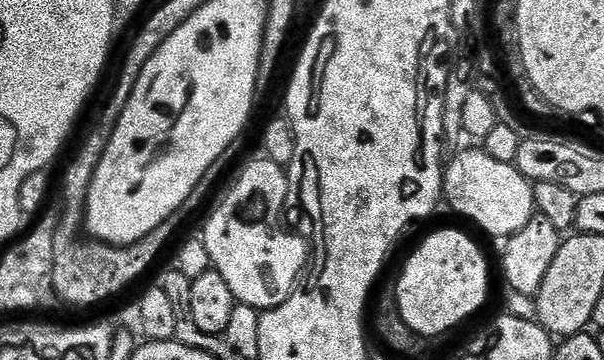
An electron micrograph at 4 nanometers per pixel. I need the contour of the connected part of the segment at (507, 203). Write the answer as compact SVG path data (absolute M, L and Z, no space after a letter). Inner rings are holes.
M484 149L461 151L453 160L448 160L443 171L443 199L453 211L482 227L489 235L508 237L519 233L535 214L533 184L523 178L516 166L495 161Z

